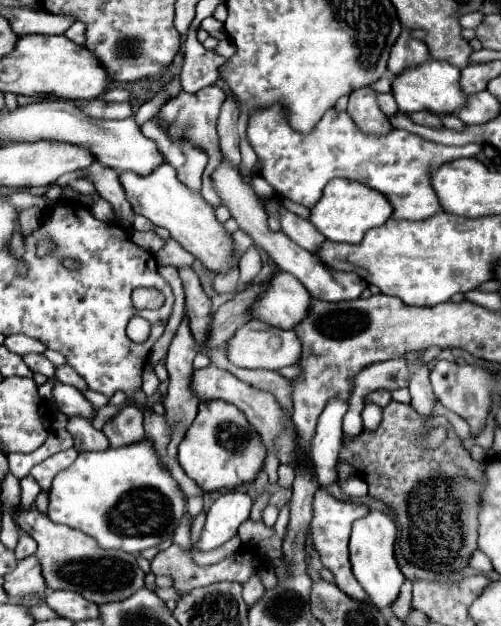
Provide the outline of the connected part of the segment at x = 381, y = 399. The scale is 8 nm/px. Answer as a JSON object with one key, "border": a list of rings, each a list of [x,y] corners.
{"border":[[[384,389],[374,391],[374,393],[370,393],[370,395],[366,397],[366,403],[376,403],[376,405],[380,405],[380,407],[386,407],[390,401],[392,401],[392,397],[390,397],[390,393],[384,391]]]}

